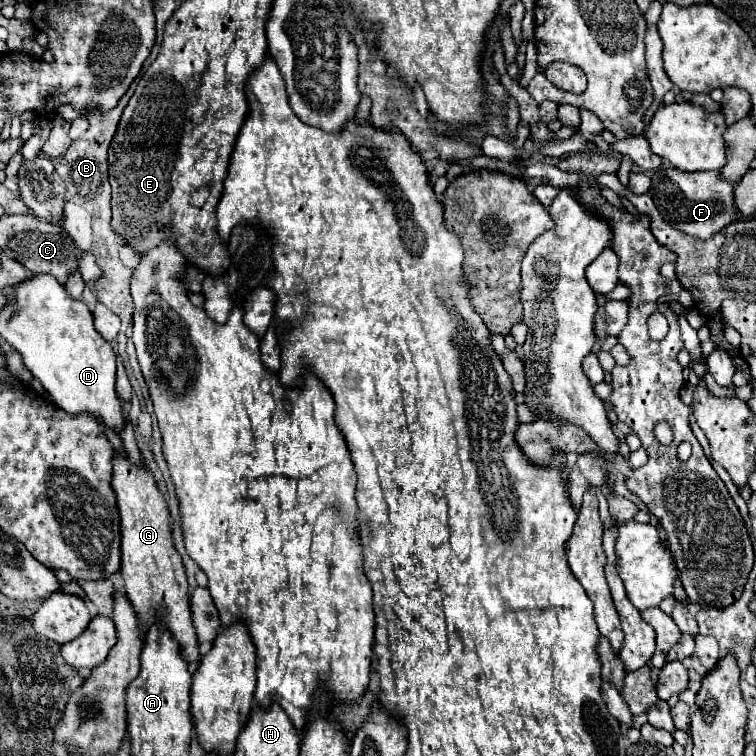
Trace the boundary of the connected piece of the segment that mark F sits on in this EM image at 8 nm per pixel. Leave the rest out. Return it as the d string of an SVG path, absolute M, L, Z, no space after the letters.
M661 166L653 174L651 182L651 196L665 218L673 228L695 236L695 238L709 238L717 234L723 226L737 220L737 208L733 204L733 184L719 178L719 172L683 172L673 166Z

